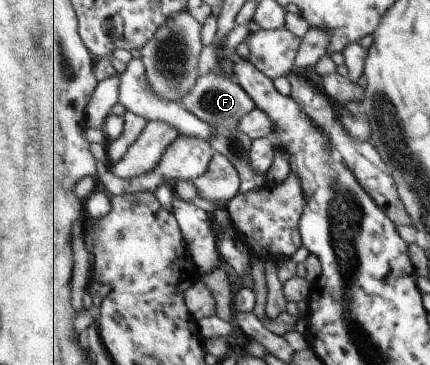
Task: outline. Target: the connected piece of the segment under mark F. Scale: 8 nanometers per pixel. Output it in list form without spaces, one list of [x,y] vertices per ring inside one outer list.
[[[215,72],[201,76],[190,92],[182,98],[181,104],[201,120],[216,127],[216,135],[211,143],[216,152],[223,153],[234,163],[242,179],[242,193],[252,191],[255,187],[261,189],[269,185],[265,175],[258,175],[251,168],[250,152],[253,140],[244,132],[241,132],[237,126],[242,118],[251,114],[251,111],[254,111],[257,107],[233,77],[219,76]]]

